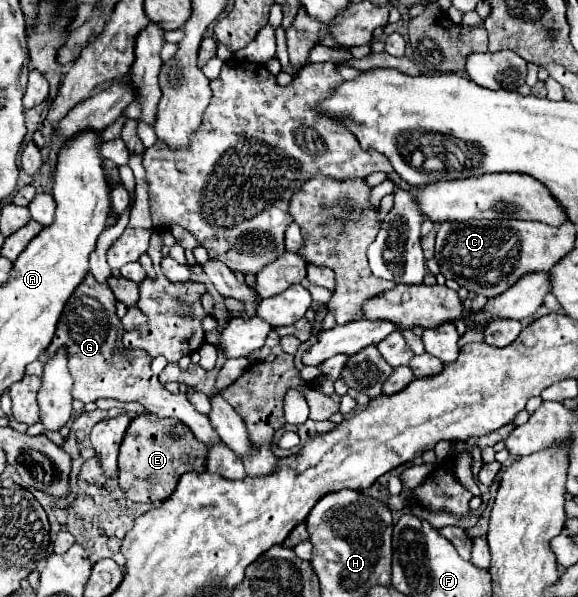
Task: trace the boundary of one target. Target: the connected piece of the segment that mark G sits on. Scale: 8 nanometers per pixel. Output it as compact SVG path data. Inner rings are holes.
M87 274L83 278L83 282L77 286L77 290L71 294L71 298L67 300L63 314L57 322L57 330L55 336L51 340L51 346L47 348L47 358L51 358L59 348L67 348L69 354L69 372L73 376L73 398L81 400L81 402L95 402L99 398L115 398L115 400L133 400L139 402L141 406L145 406L147 412L155 414L155 416L173 416L179 418L183 424L187 424L195 438L199 438L203 444L215 444L221 442L221 438L215 434L215 430L211 428L211 422L205 414L197 412L191 402L187 400L185 394L171 394L165 390L165 386L159 382L158 376L151 372L151 356L145 350L135 350L135 352L121 352L121 336L123 336L123 324L119 322L117 314L115 314L115 296L111 294L111 288L107 284L99 284L93 274Z

